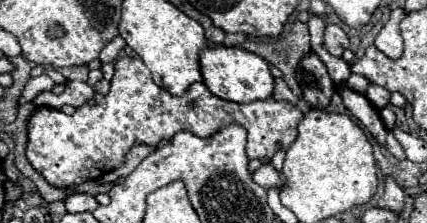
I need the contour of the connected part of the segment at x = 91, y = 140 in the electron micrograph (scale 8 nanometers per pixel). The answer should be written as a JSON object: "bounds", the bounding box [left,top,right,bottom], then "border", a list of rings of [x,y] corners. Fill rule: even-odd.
{"bounds":[27,57,303,189],"border":[[[121,57],[113,67],[115,75],[109,93],[95,93],[95,97],[77,107],[73,115],[49,107],[37,107],[31,115],[27,159],[49,185],[67,189],[89,179],[99,179],[121,167],[135,143],[157,147],[161,139],[171,139],[177,131],[211,137],[227,125],[241,125],[247,131],[247,157],[259,159],[261,163],[269,163],[277,151],[287,149],[297,139],[297,123],[303,119],[303,113],[287,101],[263,99],[241,105],[215,97],[205,83],[191,85],[193,99],[189,99],[189,95],[175,97],[153,83],[151,73],[141,59]]]}

